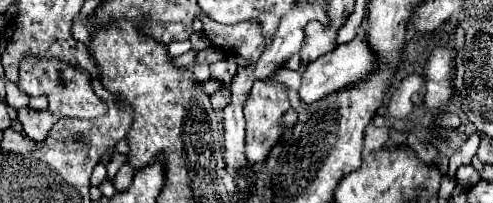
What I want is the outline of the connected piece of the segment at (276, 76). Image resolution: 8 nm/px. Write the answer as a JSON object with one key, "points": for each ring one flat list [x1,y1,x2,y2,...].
{"points":[[300,63,299,69,295,71,288,68,281,68,276,71,270,79,281,82,288,88,298,91,301,86,301,75,303,74,303,71,305,71,306,67,306,63]]}

